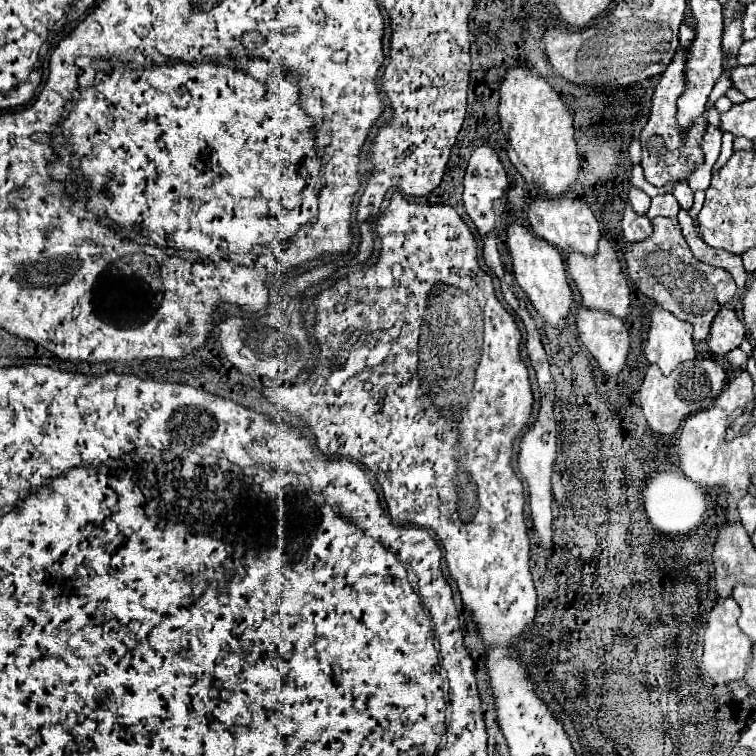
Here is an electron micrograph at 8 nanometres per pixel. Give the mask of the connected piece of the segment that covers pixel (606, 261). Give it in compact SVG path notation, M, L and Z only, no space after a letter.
M604 236L598 242L598 252L594 254L594 258L586 258L584 254L578 254L576 250L568 252L568 272L580 292L582 304L592 310L602 310L602 312L610 312L614 316L626 318L630 312L630 288L620 270L622 268L620 268L616 250L614 250L612 242L606 240Z

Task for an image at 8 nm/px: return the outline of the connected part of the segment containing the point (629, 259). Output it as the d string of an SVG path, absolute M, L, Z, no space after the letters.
M658 216L652 220L652 226L652 238L626 244L624 258L628 264L628 274L642 294L664 306L674 316L688 320L694 326L694 342L698 344L708 336L718 310L734 296L736 284L726 270L702 264L692 256L676 218Z

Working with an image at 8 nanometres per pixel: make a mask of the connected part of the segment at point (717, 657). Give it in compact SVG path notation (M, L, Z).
M732 598L720 600L712 608L710 618L708 618L708 624L704 626L704 634L702 634L702 670L706 674L707 672L710 674L708 678L712 678L712 684L730 684L734 680L742 680L742 676L744 676L744 670L746 670L746 664L748 664L748 658L750 658L750 652L752 652L752 642L738 628L738 624L736 624L738 614L740 614L738 604Z

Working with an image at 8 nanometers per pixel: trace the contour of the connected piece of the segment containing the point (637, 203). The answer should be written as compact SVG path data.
M630 188L630 204L632 204L636 214L644 216L648 212L648 208L650 208L650 198L638 188Z

